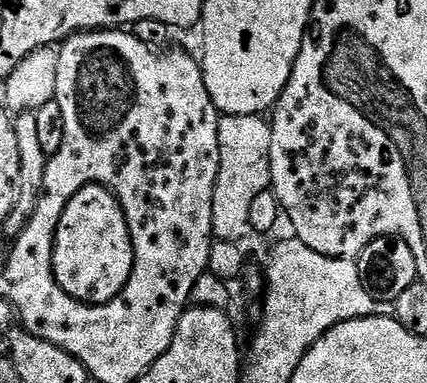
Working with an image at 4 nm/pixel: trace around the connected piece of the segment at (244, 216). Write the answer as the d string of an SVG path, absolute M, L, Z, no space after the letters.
M261 115L222 116L218 121L218 177L212 198L214 236L219 240L241 241L241 236L250 228L249 210L252 201L269 188L269 123Z

